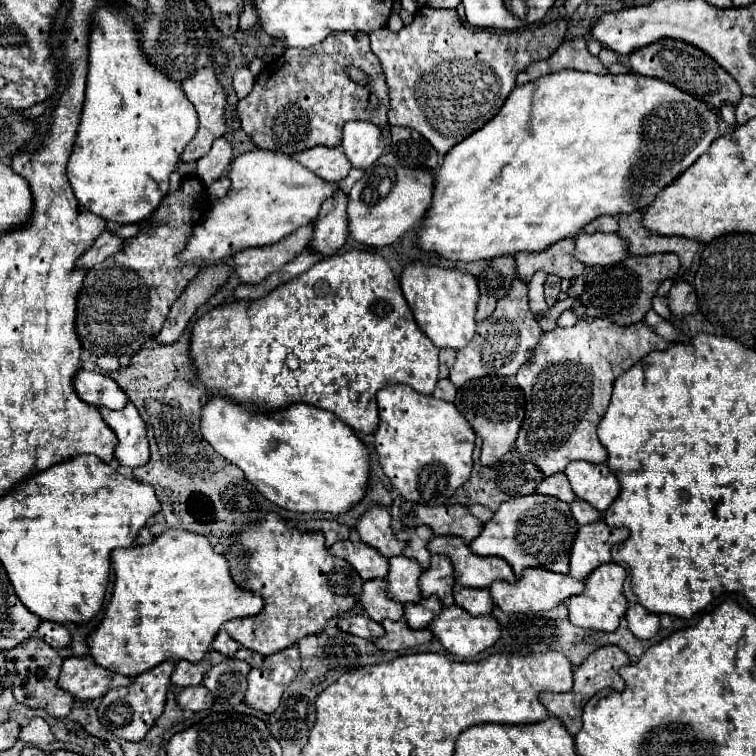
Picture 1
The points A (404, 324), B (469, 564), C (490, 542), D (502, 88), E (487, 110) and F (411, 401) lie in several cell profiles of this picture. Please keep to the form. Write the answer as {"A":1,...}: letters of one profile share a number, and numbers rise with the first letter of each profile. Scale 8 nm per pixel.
{"A":1,"B":2,"C":3,"D":4,"E":4,"F":5}

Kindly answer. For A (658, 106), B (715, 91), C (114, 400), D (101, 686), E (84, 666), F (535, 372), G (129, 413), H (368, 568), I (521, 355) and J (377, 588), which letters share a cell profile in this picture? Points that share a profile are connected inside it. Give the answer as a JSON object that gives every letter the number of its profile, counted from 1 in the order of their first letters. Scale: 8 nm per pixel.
{"A":1,"B":2,"C":3,"D":4,"E":4,"F":5,"G":6,"H":7,"I":8,"J":9}

